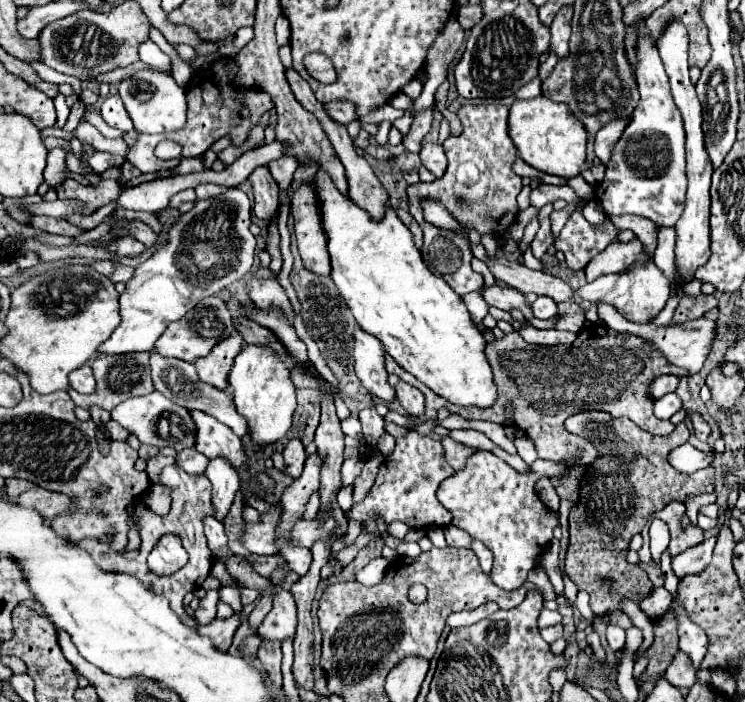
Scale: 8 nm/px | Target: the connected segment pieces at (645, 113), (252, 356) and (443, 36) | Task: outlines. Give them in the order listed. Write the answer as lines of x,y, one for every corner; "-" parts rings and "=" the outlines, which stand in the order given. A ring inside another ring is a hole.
640,19
634,29
638,29
640,41
636,47
636,81
640,89
640,103
632,113
632,119
628,127
624,129
620,141
614,147
612,161
606,167
604,181
596,187
596,199
602,205
606,215
640,215
644,219
650,219
656,223
656,227
674,227
684,211
684,195
686,195
686,147
684,147
684,127
682,127
682,115
672,99
670,83
664,71
664,65
660,61
660,55
656,53
654,41
648,37
646,21
=
244,345
230,371
230,385
234,389
236,409
248,419
250,435
256,445
274,443
288,433
296,409
296,389
290,381
288,367
278,361
272,349
264,349
262,345
=
452,15
448,19
448,23
444,25
444,29
440,31
440,35
436,37
434,45
428,49
426,67
424,67
426,73
428,73
428,81
424,85
422,95
414,100
414,107
418,111
428,109
428,107
434,105
434,93
436,93
438,85
446,79
448,65
452,63
454,55
458,53
462,41
464,41
464,29
460,27
456,17

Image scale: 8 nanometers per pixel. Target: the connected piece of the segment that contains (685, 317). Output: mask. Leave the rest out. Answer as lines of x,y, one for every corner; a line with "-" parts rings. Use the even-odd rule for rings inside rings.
698,295
698,297
684,297
672,317
672,323
682,323
682,321
690,321
690,319
700,319
704,317
704,313
708,313
710,309
718,307
718,299
714,295

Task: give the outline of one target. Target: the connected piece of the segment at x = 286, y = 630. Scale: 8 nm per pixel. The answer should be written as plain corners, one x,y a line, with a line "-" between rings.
276,587
274,593
276,593
274,595
274,607
264,617
262,625
258,627
258,635
262,639
280,639
280,641
294,639
296,625
298,625
294,597
280,587

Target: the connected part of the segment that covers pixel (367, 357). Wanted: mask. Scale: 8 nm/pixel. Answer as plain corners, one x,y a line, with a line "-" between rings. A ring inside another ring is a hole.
356,329
354,341
356,341
354,365
356,365
356,375
360,383
372,397
392,403
396,395
394,395
394,389
388,385
388,373
384,369
384,347
374,335
364,333
362,329

